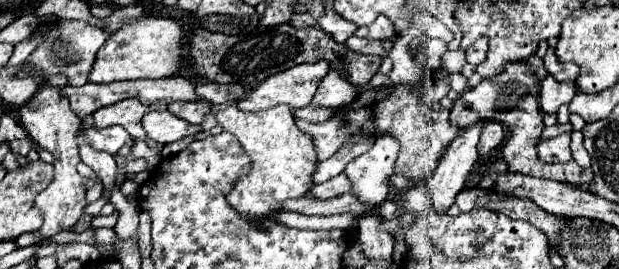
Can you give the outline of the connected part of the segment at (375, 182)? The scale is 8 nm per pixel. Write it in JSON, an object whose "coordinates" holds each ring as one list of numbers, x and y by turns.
{"coordinates":[[378,135,374,147,366,155,354,159,344,171,352,181,352,193,364,203,380,205,388,193,384,179,394,173,398,151,398,141,392,135]]}

